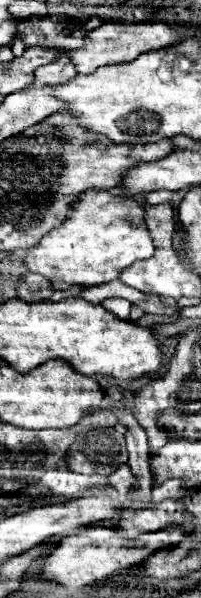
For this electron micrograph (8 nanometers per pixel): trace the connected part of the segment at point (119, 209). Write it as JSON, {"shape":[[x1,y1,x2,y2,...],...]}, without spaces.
{"shape":[[87,190,77,196,77,202,69,212,69,220,65,220,65,224,61,224,59,228,51,230,35,248,27,252,25,264,31,272,39,272,47,280,51,280,55,290,69,290,75,284,99,286,117,280,127,266,131,266,137,260,147,260,155,252,153,240,149,236,143,218,145,218,145,210,139,200,129,196,119,196,109,190]]}

